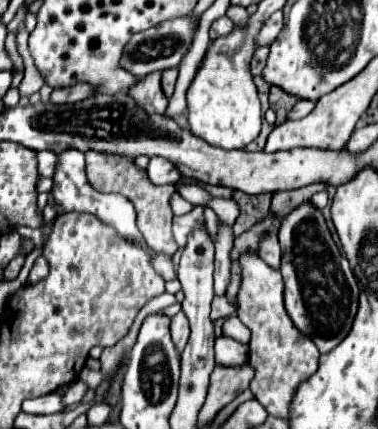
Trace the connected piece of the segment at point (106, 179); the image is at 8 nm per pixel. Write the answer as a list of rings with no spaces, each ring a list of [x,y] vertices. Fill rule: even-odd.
[[[87,150],[87,180],[91,186],[95,186],[97,192],[119,192],[125,198],[129,198],[137,210],[137,222],[139,230],[145,236],[145,242],[153,250],[163,250],[165,254],[175,254],[177,244],[171,234],[171,196],[177,192],[175,186],[157,186],[147,178],[147,170],[139,168],[133,158],[119,156],[119,154],[107,154],[97,150]]]

